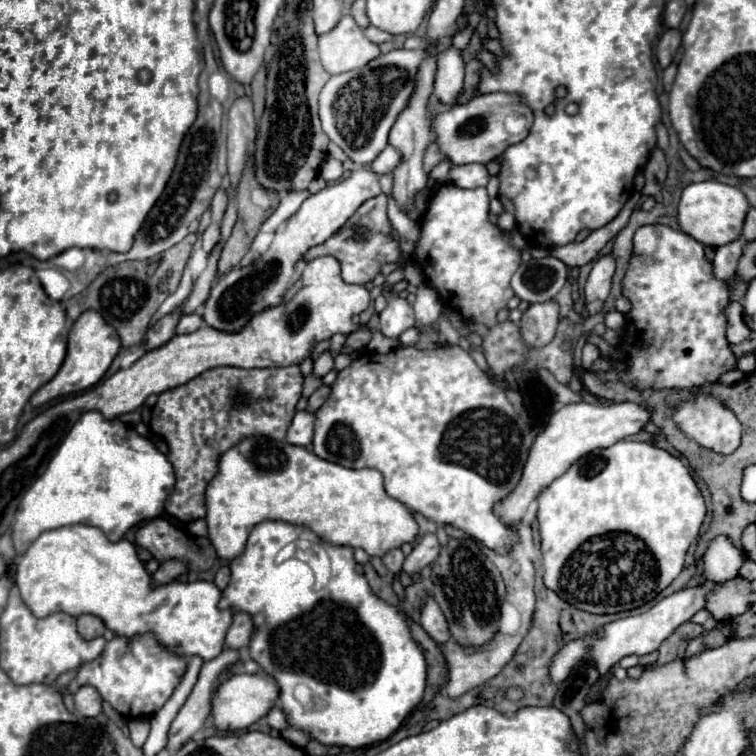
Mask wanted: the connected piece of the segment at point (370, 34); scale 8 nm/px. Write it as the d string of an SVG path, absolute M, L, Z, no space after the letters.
M368 27L368 29L364 31L364 35L366 35L372 43L376 43L376 45L380 45L380 43L384 43L384 41L394 39L390 33L386 33L386 31L382 31L382 29L376 29L376 27Z

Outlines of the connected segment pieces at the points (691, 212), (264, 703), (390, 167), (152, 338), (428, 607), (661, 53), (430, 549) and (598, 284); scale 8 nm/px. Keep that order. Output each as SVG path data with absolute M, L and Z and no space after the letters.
M700 181L684 187L680 203L678 203L678 225L680 229L694 237L696 241L712 247L720 247L740 237L746 211L750 209L744 193L732 185L720 181Z
M236 673L230 679L226 679L214 699L212 699L212 725L220 731L238 731L238 729L246 729L252 723L256 723L258 719L262 719L278 701L278 691L276 691L276 679L272 679L272 675L266 673Z
M388 145L388 147L370 163L370 169L376 171L378 175L384 175L384 173L392 173L398 163L400 163L400 153L398 153L394 147Z
M178 307L176 311L164 315L162 319L158 319L150 329L148 329L148 335L146 335L146 343L148 343L148 349L156 349L160 345L164 345L166 341L170 341L176 333L176 325L182 317L182 309Z
M426 595L424 599L424 607L420 611L420 625L436 643L446 643L450 639L450 631L444 619L444 613L440 611L440 605L432 599L432 595Z
M666 29L666 33L660 37L658 47L656 47L656 57L662 69L666 69L676 53L676 49L680 47L680 37L682 33L678 29Z
M426 533L426 535L422 535L422 537L418 539L418 543L416 543L414 549L412 549L412 553L406 557L402 571L404 571L406 575L414 575L414 573L418 573L422 567L434 563L436 557L438 557L438 553L440 553L440 543L438 543L436 535L434 535L434 533Z
M612 253L602 255L594 263L594 267L588 275L588 283L586 283L586 307L588 307L590 315L602 311L604 301L610 293L610 281L612 281L614 269L616 269L616 261L614 261Z

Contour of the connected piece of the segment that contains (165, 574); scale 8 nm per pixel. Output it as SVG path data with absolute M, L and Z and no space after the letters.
M166 561L158 567L158 571L152 575L152 585L166 585L174 581L178 575L186 573L186 565L182 561Z

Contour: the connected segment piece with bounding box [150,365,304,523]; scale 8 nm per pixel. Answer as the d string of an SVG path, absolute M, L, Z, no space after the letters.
M300 365L266 367L266 369L216 367L216 369L204 371L202 375L194 377L192 381L188 381L180 387L160 393L158 403L152 407L150 427L154 433L158 433L166 439L166 443L170 447L168 459L176 473L176 489L166 499L166 511L184 523L202 519L206 515L204 491L206 491L208 481L218 471L218 455L222 455L232 445L236 445L240 439L250 437L250 435L264 435L264 437L276 439L276 441L284 441L286 431L296 413L296 403L302 397L302 385L304 385L304 375L300 373Z

